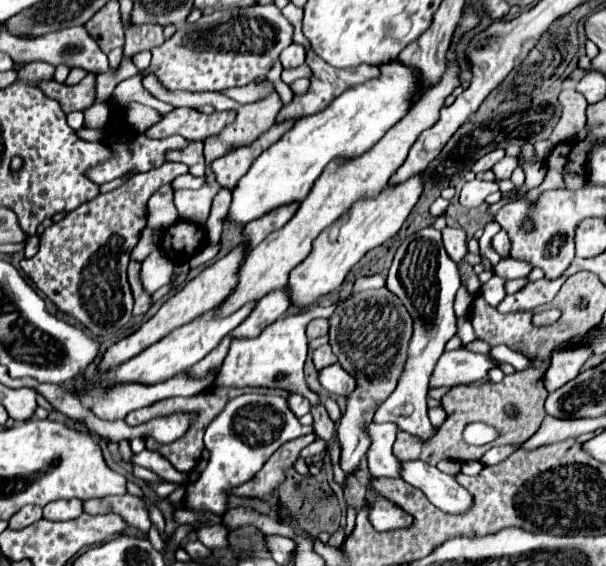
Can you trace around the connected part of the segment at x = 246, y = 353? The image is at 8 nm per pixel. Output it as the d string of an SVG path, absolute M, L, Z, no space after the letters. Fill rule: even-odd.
M337 301L329 307L314 306L296 314L296 316L286 316L278 318L270 326L262 330L260 336L256 338L244 338L244 340L234 340L230 346L228 356L224 358L224 364L218 370L218 378L214 378L214 386L230 386L230 388L284 388L296 394L306 396L310 402L318 398L318 394L310 392L304 380L304 360L306 360L306 350L308 350L308 338L306 338L306 326L312 318L329 318L342 301ZM290 344L306 344L304 348L292 348Z

